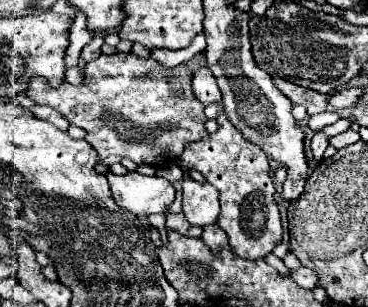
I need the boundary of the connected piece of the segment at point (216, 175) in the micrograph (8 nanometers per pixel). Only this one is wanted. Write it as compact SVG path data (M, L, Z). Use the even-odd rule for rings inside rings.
M201 68L195 72L191 80L193 94L199 102L205 106L219 104L217 112L217 124L219 130L215 134L207 134L207 138L201 138L199 142L193 142L185 146L185 152L177 160L177 164L185 170L199 170L209 184L213 184L221 194L221 214L217 224L225 230L229 238L229 246L233 248L233 254L245 260L259 260L265 254L273 252L275 244L281 240L283 228L279 220L279 210L275 204L275 186L269 172L267 154L253 146L249 140L243 138L243 134L229 122L227 114L223 112L221 102L221 90L213 78L213 74L207 68Z

